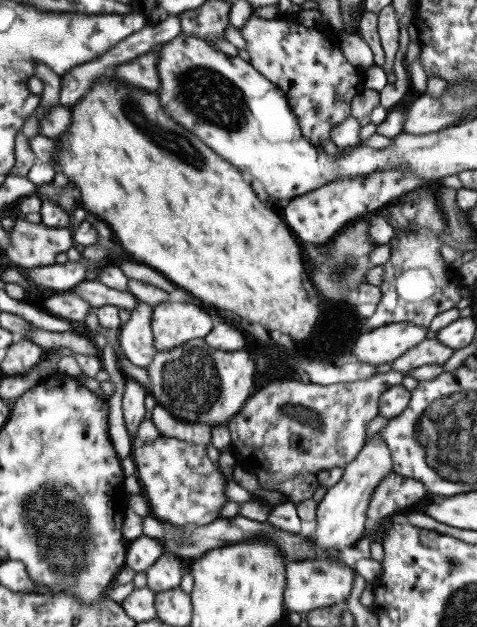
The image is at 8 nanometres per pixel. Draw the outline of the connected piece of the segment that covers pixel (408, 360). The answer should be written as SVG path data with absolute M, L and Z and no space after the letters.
M425 338L391 361L391 371L405 374L423 365L443 365L452 353L453 348L443 346L438 340Z

